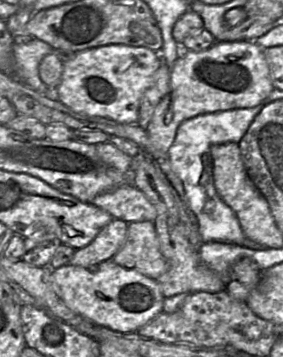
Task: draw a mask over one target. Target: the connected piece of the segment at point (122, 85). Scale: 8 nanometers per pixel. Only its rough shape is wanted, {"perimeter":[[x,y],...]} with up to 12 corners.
{"perimeter":[[110,44],[63,63],[77,113],[138,124],[159,52]]}

